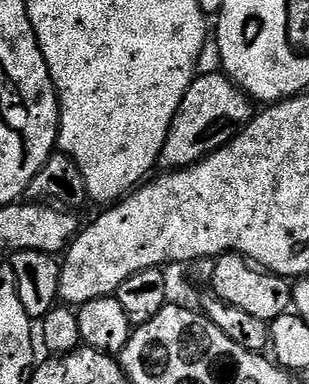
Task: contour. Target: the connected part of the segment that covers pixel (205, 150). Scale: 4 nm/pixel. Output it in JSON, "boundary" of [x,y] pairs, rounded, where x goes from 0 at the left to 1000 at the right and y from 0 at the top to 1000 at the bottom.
{"boundary":[[[638,193],[615,232],[602,232],[602,253],[589,253],[589,273],[576,273],[576,294],[563,294],[537,378],[518,401],[515,432],[534,448],[550,448],[583,445],[592,435],[625,435],[634,424],[654,422],[670,404],[689,404],[709,383],[728,383],[764,359],[770,344],[816,318],[816,279],[822,281],[819,260],[735,195]]]}

